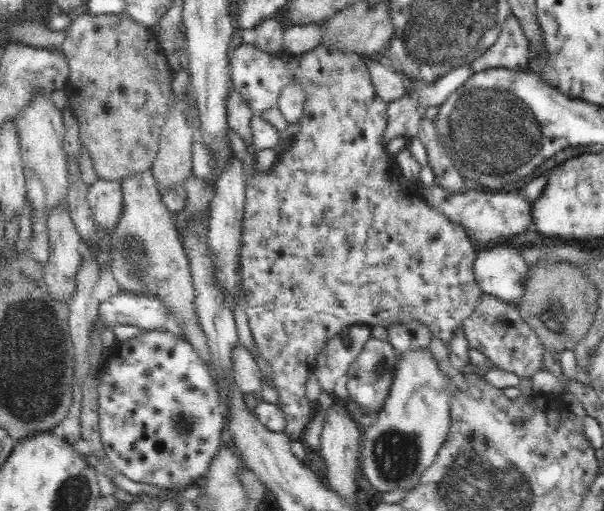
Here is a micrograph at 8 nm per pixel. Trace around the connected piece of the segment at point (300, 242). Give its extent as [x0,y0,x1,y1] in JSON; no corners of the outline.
[239,38,482,440]

